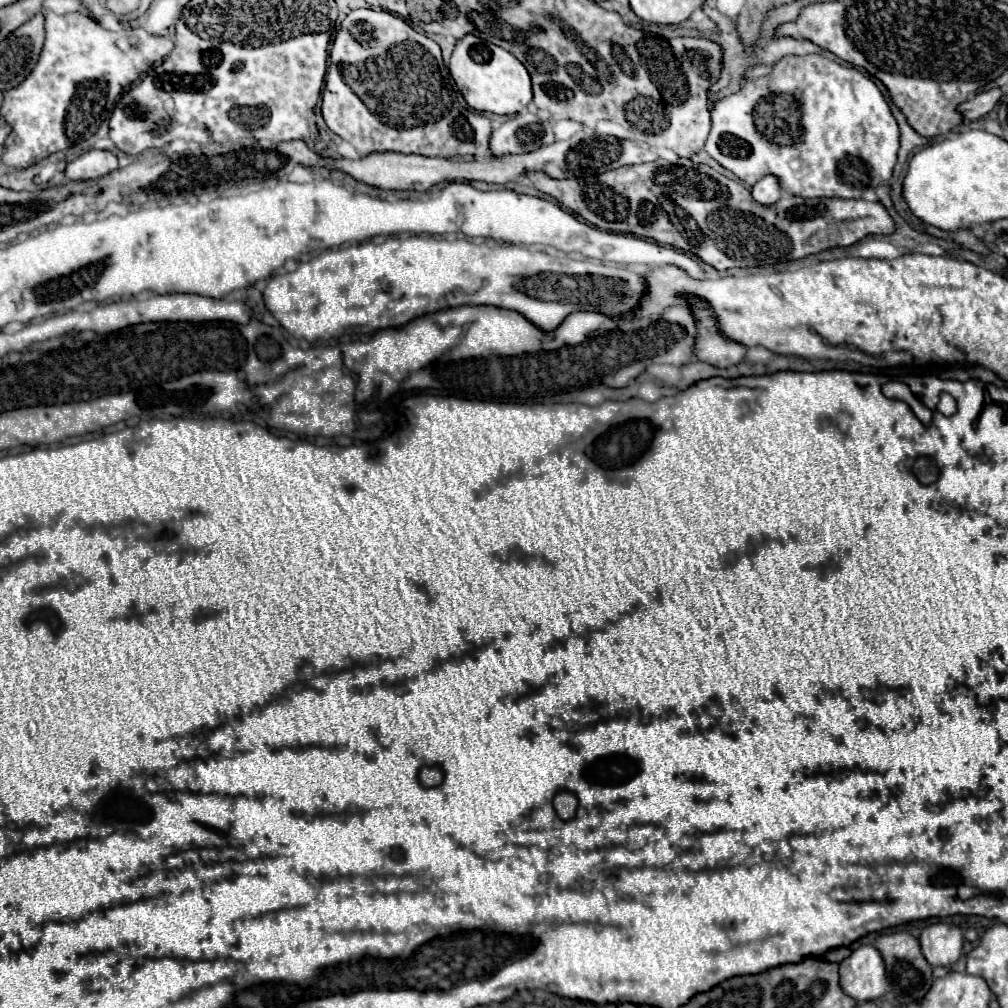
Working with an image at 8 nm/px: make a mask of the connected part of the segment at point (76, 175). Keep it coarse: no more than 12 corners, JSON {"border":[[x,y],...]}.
{"border":[[88,150],[66,166],[70,180],[100,178],[118,168],[108,150]]}

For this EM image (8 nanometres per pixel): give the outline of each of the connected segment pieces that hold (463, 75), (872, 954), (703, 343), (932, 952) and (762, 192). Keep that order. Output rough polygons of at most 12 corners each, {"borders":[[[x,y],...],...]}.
{"borders":[[[480,36],[448,70],[468,106],[518,114],[532,100],[518,58]],[[870,944],[840,962],[840,986],[856,1002],[888,988]],[[682,296],[696,320],[694,354],[718,368],[744,360],[700,296]],[[954,924],[922,930],[920,946],[932,966],[952,966],[964,936]],[[764,176],[752,186],[760,204],[774,204],[782,198],[776,176]]]}

